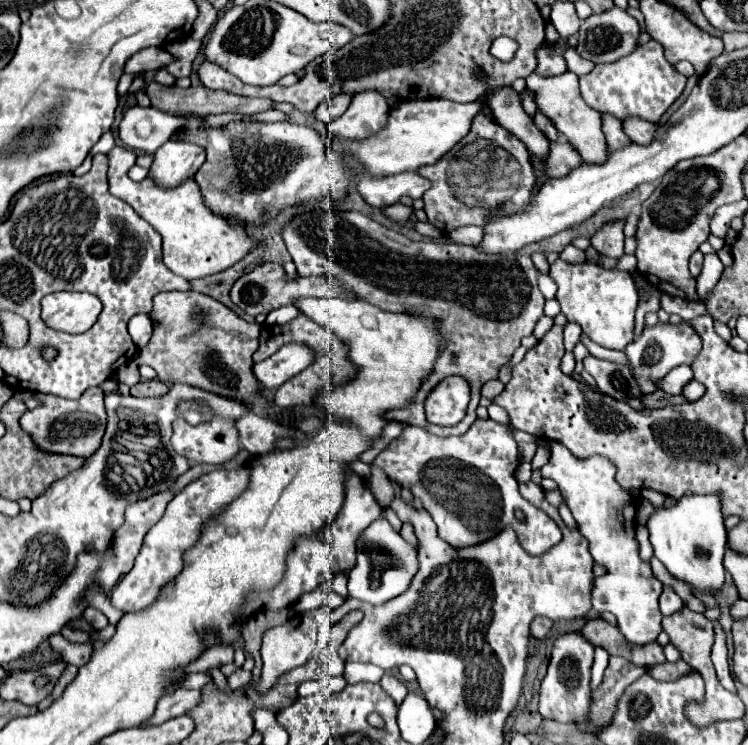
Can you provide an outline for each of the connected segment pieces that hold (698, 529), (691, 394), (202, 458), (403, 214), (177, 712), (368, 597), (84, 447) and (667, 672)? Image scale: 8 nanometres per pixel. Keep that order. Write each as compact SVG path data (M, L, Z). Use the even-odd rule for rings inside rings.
M682 496L672 508L658 508L648 520L654 556L666 570L696 588L698 592L716 592L724 586L722 556L727 543L727 530L722 520L720 496Z
M692 380L692 382L688 382L688 384L684 386L684 396L686 396L688 402L698 400L702 394L704 394L704 386L702 386L700 382L696 382L696 380Z
M214 418L208 424L190 426L184 420L174 422L172 448L188 458L190 464L222 464L238 454L240 440L234 420Z
M394 204L394 206L388 206L386 210L382 210L386 218L390 218L392 222L406 222L412 214L412 208L410 206L404 206L404 204Z
M176 690L174 694L166 694L158 700L156 712L152 714L152 720L146 720L142 724L142 728L164 724L170 718L182 716L190 708L194 708L198 702L200 702L200 692L198 690Z
M386 518L374 520L360 534L356 546L360 546L356 552L356 566L348 572L348 590L352 598L370 604L384 604L400 596L400 592L404 592L412 582L412 576L416 576L416 568L418 568L416 548L410 546L398 532L394 532ZM370 542L374 544L374 548L368 548Z
M88 388L84 396L78 400L66 400L56 396L36 394L34 398L40 402L34 410L28 410L20 418L20 426L26 434L32 436L32 442L42 452L58 452L88 458L92 456L102 442L106 428L106 412L104 412L104 392L100 388Z
M684 660L676 662L676 664L658 664L658 666L650 666L648 668L648 674L656 676L658 680L676 680L678 676L684 676L684 672L694 672Z

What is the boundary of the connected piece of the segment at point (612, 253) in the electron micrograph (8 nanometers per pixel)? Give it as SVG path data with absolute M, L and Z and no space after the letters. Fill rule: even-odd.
M614 222L604 228L600 228L592 236L592 248L598 250L598 254L608 258L620 258L624 254L624 222Z

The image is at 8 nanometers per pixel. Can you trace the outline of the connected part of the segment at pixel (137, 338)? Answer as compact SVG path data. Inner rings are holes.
M136 314L130 322L128 322L128 330L132 340L136 342L138 348L144 348L152 336L152 322L146 314Z

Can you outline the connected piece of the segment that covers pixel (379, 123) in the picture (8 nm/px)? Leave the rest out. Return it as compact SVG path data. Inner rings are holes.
M362 92L352 96L348 110L328 126L332 140L338 138L364 138L384 128L390 106L378 92Z

